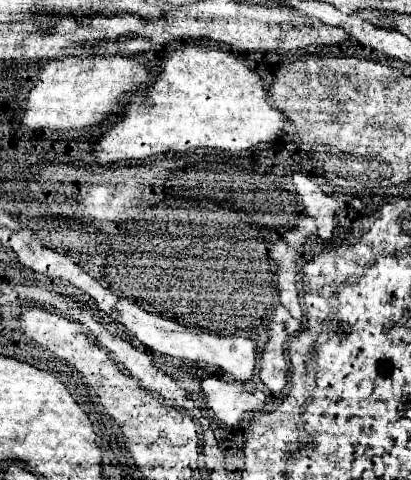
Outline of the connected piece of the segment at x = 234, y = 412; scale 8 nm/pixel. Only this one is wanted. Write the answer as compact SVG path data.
M216 375L202 376L198 390L204 392L210 409L228 426L240 426L247 413L261 411L266 405L262 400L262 391L243 390Z

